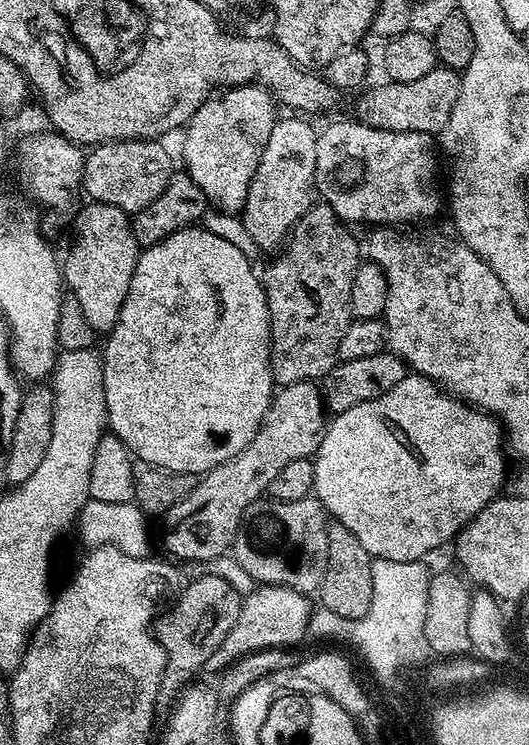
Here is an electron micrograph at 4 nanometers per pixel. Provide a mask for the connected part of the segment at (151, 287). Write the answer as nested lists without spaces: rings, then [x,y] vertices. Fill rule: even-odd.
[[[203,226],[183,228],[170,234],[162,242],[143,249],[137,258],[137,266],[130,280],[129,292],[122,302],[117,324],[107,333],[108,345],[102,348],[104,361],[104,397],[108,407],[107,423],[111,431],[128,448],[137,460],[144,460],[168,474],[196,472],[203,474],[217,468],[222,462],[234,458],[260,429],[268,404],[274,395],[272,378],[272,330],[268,322],[268,303],[264,297],[264,285],[258,272],[252,269],[250,261],[229,237],[219,237]]]

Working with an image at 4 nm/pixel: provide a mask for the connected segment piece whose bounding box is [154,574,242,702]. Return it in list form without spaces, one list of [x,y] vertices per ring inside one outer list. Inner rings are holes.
[[[200,574],[197,580],[192,580],[184,588],[184,597],[169,610],[168,616],[155,621],[154,635],[164,647],[166,666],[164,676],[160,680],[161,701],[175,701],[177,693],[193,678],[199,668],[203,669],[208,663],[210,654],[222,646],[222,638],[234,626],[238,618],[242,596],[228,581],[222,577]]]

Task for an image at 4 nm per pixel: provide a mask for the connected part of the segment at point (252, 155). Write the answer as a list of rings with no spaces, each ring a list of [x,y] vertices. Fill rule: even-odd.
[[[259,83],[232,86],[223,94],[209,98],[200,105],[200,109],[187,121],[188,133],[184,136],[184,164],[186,174],[204,191],[209,205],[215,206],[224,214],[239,213],[248,196],[254,174],[258,170],[260,152],[270,138],[270,130],[278,119],[277,101],[271,92]]]

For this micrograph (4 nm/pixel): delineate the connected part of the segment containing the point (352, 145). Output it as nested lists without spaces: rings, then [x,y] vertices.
[[[352,118],[336,120],[324,129],[321,127],[316,137],[315,191],[325,196],[321,197],[341,220],[353,225],[408,226],[413,222],[428,222],[431,216],[439,214],[440,208],[442,212],[442,184],[436,181],[436,152],[438,156],[437,141],[421,132],[378,130]]]

